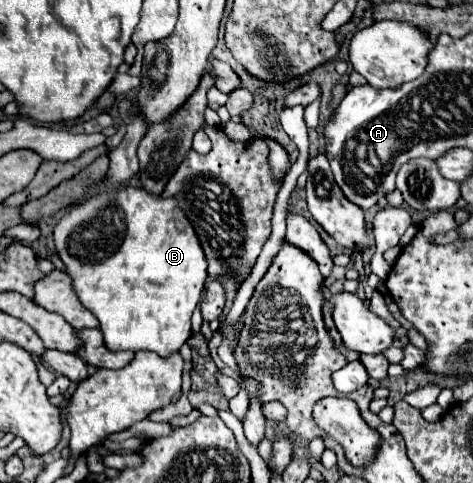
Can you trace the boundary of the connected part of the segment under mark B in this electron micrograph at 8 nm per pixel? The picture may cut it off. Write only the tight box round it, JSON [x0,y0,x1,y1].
[54,185,208,357]

